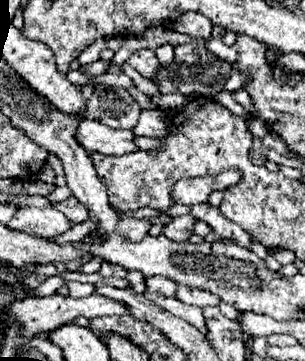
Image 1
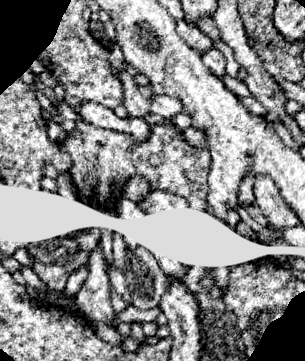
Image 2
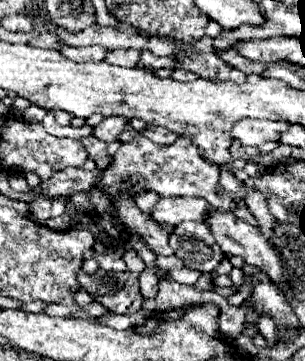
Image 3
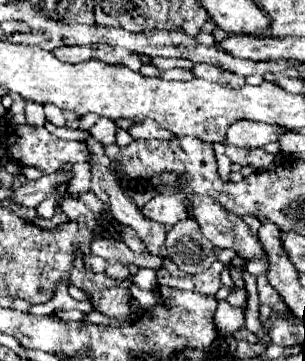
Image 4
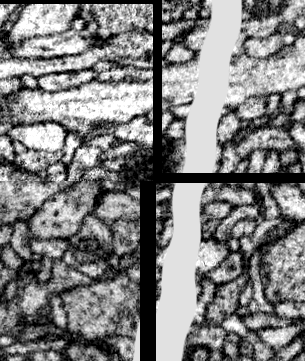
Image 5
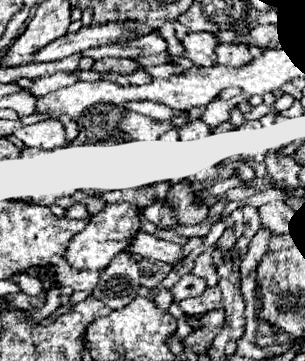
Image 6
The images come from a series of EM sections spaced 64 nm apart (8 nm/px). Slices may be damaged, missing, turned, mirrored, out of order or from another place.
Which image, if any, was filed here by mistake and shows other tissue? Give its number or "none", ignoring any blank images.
none

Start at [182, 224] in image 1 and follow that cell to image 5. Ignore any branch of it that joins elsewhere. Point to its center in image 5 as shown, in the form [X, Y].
[227, 130]

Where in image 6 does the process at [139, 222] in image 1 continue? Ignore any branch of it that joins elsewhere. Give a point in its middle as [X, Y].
[143, 130]

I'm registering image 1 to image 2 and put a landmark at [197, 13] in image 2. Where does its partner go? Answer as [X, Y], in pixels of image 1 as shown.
[214, 322]

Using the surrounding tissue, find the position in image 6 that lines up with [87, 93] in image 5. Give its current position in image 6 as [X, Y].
[83, 88]

